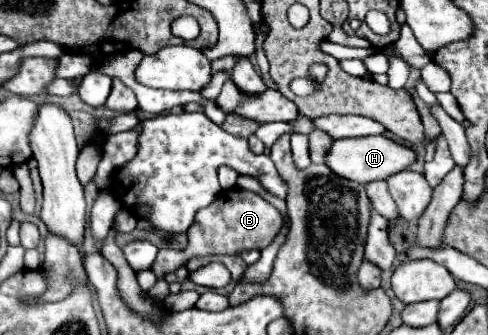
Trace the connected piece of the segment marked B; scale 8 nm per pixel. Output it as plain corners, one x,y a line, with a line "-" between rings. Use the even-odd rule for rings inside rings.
238,187
222,191
210,207
200,209
196,213
196,221
188,229
186,251
176,251
176,249
168,249
168,247
160,249
158,257
152,265
152,271
156,273
158,279
164,279
168,273
176,271
180,265
184,265
192,257
218,255
218,253
236,255
242,249
262,251
264,247
268,247
274,241
280,227
282,227
282,215
270,203
266,203
260,195
238,189

